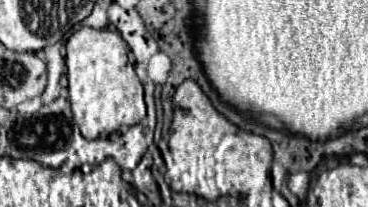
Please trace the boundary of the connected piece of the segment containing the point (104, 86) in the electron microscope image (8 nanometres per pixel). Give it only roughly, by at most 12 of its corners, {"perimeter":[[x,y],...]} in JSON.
{"perimeter":[[117,31],[67,39],[85,139],[139,123],[143,85]]}

